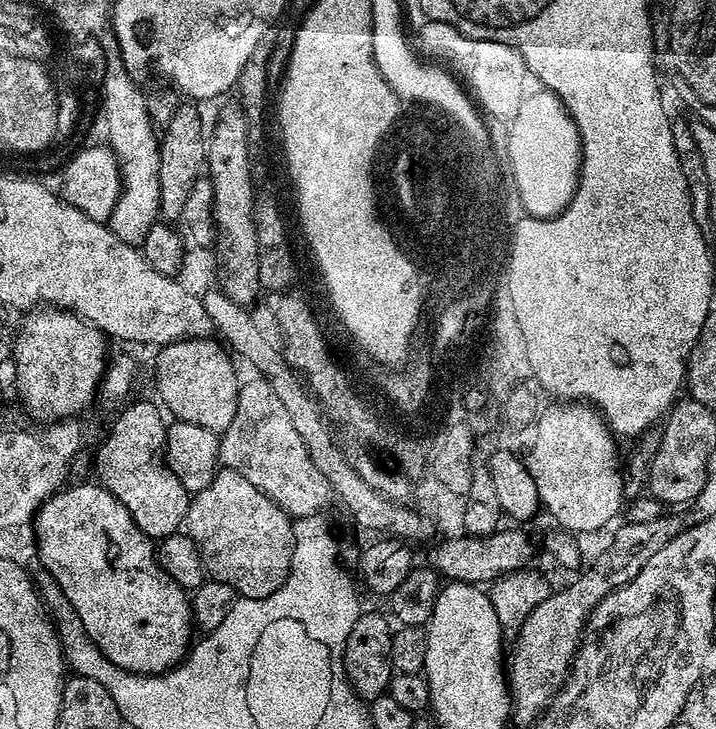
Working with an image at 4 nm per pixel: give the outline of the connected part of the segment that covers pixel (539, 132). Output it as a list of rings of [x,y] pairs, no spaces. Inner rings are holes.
[[[554,92],[534,96],[534,98],[527,99],[523,105],[524,108],[522,108],[520,116],[510,122],[507,127],[509,129],[506,146],[508,162],[516,188],[521,196],[519,199],[525,207],[528,207],[529,217],[531,219],[552,219],[560,215],[576,195],[582,159],[580,133],[566,107]]]

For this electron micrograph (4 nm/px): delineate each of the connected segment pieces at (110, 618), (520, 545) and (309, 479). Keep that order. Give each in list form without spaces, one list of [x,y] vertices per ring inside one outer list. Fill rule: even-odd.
[[[72,482],[56,491],[37,513],[34,544],[38,552],[40,548],[43,569],[62,586],[62,594],[78,610],[86,634],[90,634],[98,650],[114,666],[122,666],[122,670],[137,672],[139,676],[159,676],[175,668],[188,655],[194,636],[189,593],[166,574],[160,565],[157,545],[130,518],[130,510],[99,483]]]
[[[501,527],[489,536],[453,535],[453,540],[444,540],[433,550],[431,567],[449,581],[477,586],[488,586],[500,576],[525,571],[531,565],[528,563],[536,556],[537,541],[535,544],[523,532],[525,530],[523,527],[509,527]]]
[[[263,378],[245,379],[238,394],[238,410],[234,410],[234,422],[219,433],[220,462],[225,468],[232,468],[246,482],[251,482],[266,494],[276,505],[293,518],[314,516],[323,513],[330,500],[330,489],[322,470],[314,466],[302,434],[294,430],[286,406],[278,394]]]

